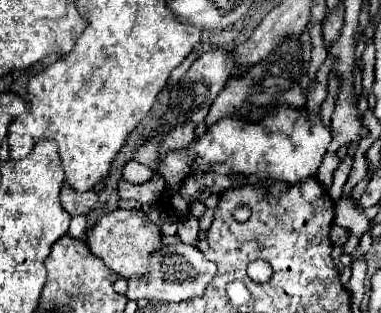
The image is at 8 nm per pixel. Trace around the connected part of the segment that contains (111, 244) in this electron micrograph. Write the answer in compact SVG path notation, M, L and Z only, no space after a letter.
M116 209L104 215L88 233L86 241L90 251L104 261L108 269L116 275L130 279L148 273L148 257L162 247L160 227L154 225L140 209Z

